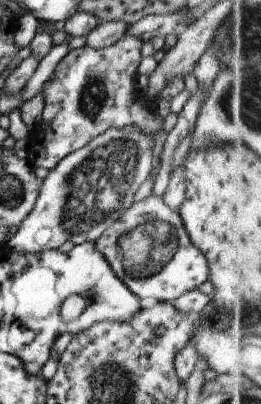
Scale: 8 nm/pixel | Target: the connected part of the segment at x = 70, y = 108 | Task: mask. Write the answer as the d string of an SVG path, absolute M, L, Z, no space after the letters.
M124 35L116 43L105 49L73 49L57 63L55 70L45 81L41 93L43 93L43 110L41 113L41 124L33 128L27 139L27 157L25 161L31 168L41 167L51 170L57 163L73 151L82 149L91 139L98 137L109 129L125 129L133 127L139 133L147 135L153 144L155 136L162 131L163 119L156 110L143 108L145 101L143 93L133 88L133 80L140 63L140 47L142 41L135 37Z

